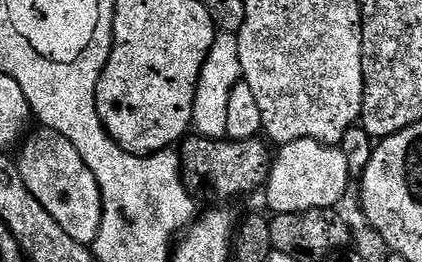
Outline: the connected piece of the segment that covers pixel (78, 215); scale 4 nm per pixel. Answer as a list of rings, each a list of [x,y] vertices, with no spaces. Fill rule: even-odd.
[[[39,127],[37,131],[31,131],[17,149],[18,173],[24,178],[28,190],[36,194],[40,206],[44,206],[44,210],[48,210],[48,214],[60,222],[68,238],[76,238],[76,242],[87,246],[93,245],[100,234],[102,221],[102,191],[96,182],[96,174],[84,166],[84,158],[80,158],[76,146],[72,146],[64,134],[44,127]]]

